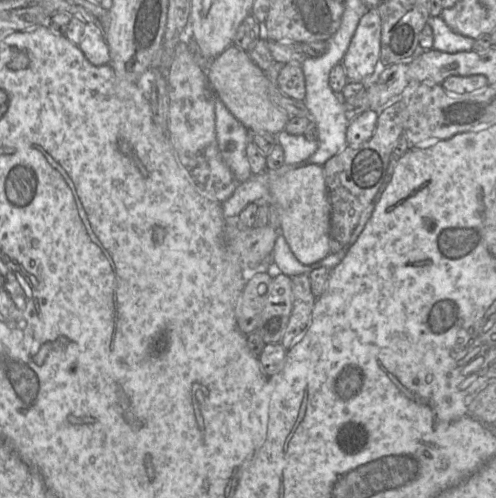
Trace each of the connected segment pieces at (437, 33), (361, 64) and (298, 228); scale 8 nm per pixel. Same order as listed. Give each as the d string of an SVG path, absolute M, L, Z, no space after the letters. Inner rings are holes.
M430 16L427 24L433 31L433 49L450 54L473 51L475 40L453 31L441 16Z
M369 8L360 19L342 60L348 81L362 82L379 66L381 19L378 8Z
M308 164L285 172L269 185L269 199L278 208L280 230L292 253L304 265L312 265L330 254L331 204L323 167Z

